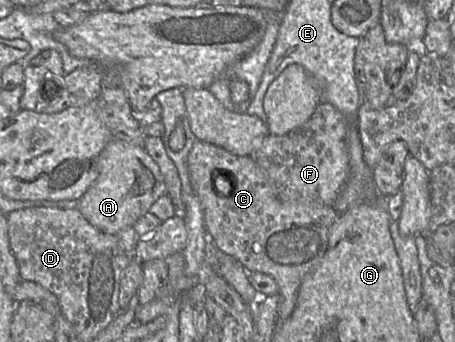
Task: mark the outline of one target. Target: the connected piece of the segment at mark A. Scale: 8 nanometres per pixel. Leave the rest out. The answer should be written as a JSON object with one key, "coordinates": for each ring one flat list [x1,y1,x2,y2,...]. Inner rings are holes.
{"coordinates":[[112,138,99,156,98,176,78,200,77,209,98,230,116,235,124,228,133,227,163,195,167,195,164,178,144,146]]}

